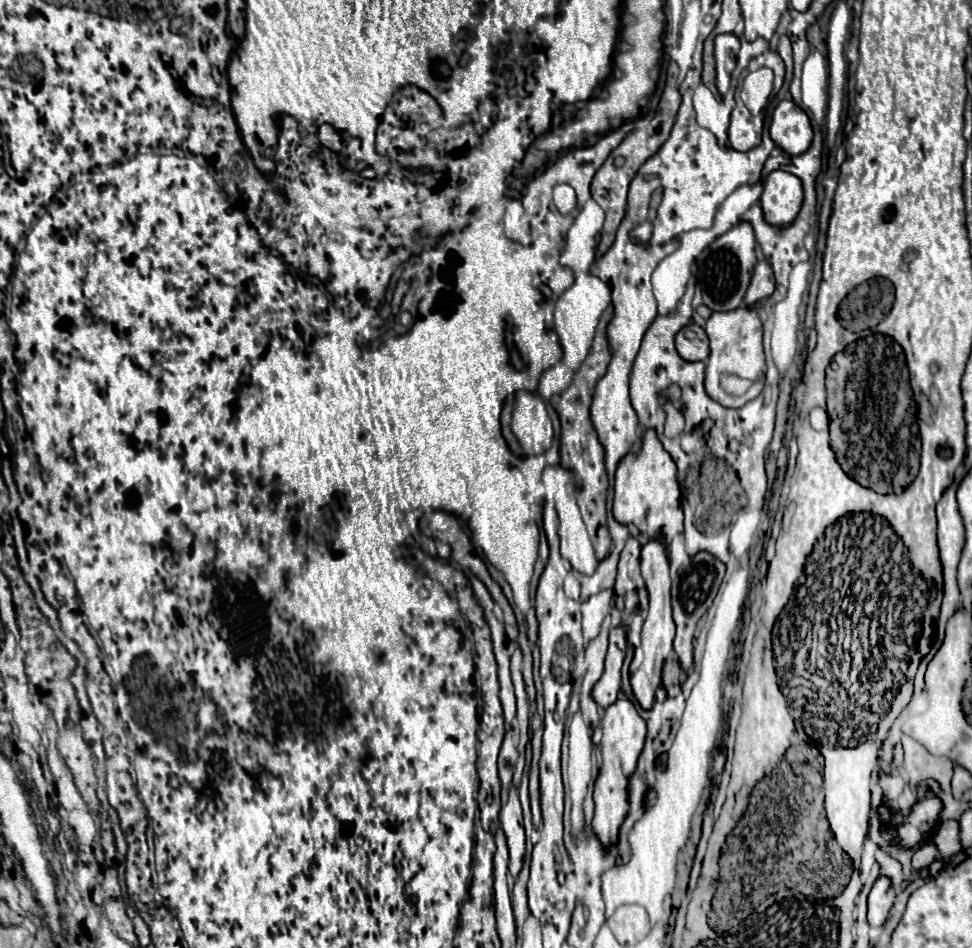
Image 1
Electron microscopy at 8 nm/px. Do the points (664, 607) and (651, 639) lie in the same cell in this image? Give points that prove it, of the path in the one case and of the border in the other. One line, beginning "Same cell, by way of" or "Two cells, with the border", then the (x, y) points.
Same cell, by way of (666, 625)

